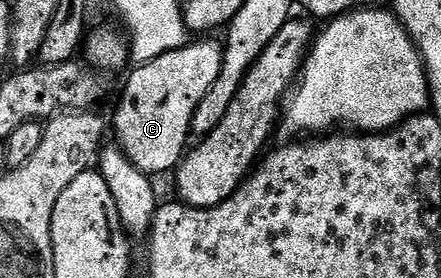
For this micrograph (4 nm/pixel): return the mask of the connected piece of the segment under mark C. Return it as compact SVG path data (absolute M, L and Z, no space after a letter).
M201 38L198 44L186 43L184 48L171 50L159 58L146 64L136 65L121 92L121 101L117 104L117 113L111 120L111 132L117 135L116 147L127 154L127 158L140 172L154 174L153 172L172 173L181 163L192 133L192 118L195 110L203 101L203 96L211 90L215 80L220 76L224 62L224 47L217 38Z

